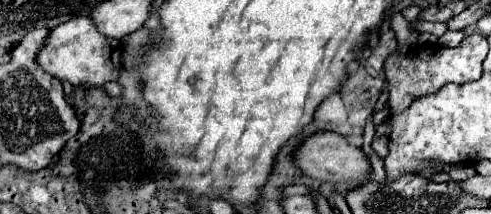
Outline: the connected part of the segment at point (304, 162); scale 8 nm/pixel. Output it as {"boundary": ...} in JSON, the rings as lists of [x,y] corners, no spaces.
{"boundary":[[[314,132],[308,136],[292,154],[292,164],[306,176],[320,182],[362,182],[368,176],[370,164],[360,148],[354,148],[346,142],[344,136],[336,132]]]}

